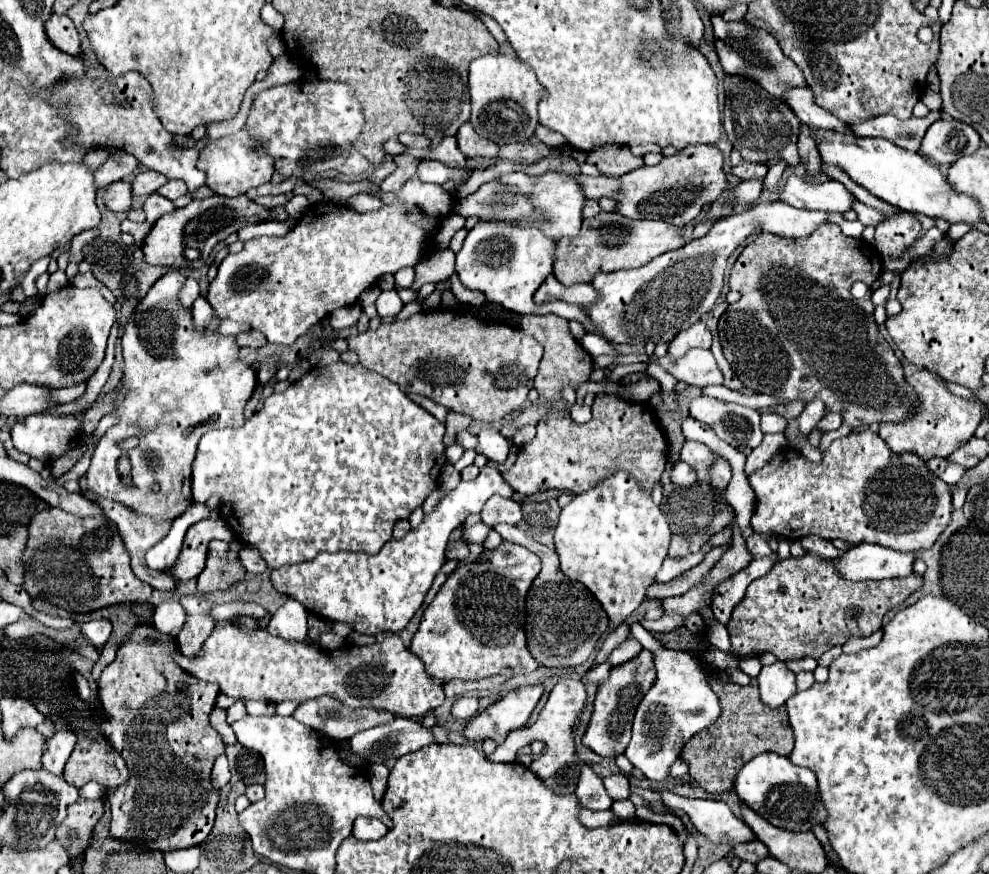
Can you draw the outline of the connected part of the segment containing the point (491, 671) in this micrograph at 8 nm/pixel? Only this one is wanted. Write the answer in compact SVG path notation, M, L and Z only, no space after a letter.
M502 542L492 552L492 558L488 562L472 562L454 570L442 584L436 598L424 610L420 628L410 644L410 650L424 662L428 674L448 682L450 678L478 680L500 674L504 670L512 670L514 674L534 672L536 660L528 654L524 638L524 600L530 582L538 576L540 570L540 558L534 552L512 542Z

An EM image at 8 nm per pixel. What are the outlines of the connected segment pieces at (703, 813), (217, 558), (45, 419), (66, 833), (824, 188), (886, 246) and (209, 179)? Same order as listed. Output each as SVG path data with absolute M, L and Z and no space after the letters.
M668 790L660 792L664 806L670 810L682 810L690 816L694 828L708 836L714 844L740 844L754 840L752 830L738 820L728 804L716 800L690 800Z
M212 540L208 548L208 560L206 568L202 570L202 594L214 592L214 590L228 590L238 580L244 580L246 570L238 560L226 558L230 550L228 542Z
M34 414L14 422L10 434L14 448L32 458L52 464L66 450L80 442L82 414L74 416L50 416Z
M80 798L78 802L68 806L68 816L58 826L56 836L60 838L62 846L68 850L70 856L78 856L88 848L88 842L92 838L92 828L100 820L102 812L104 812L102 800Z
M790 174L786 184L778 190L778 196L782 202L804 210L844 214L852 208L852 194L844 188L844 184L836 180L824 180L816 184Z
M896 212L876 226L876 244L884 256L900 256L920 234L920 222L914 214Z
M244 126L238 134L220 138L220 140L212 140L210 144L206 144L200 150L200 158L198 158L198 168L206 174L206 186L210 190L214 190L220 196L240 196L246 194L250 188L262 186L266 182L270 182L272 172L274 172L274 160L270 156L254 156L254 138L248 132L248 126Z

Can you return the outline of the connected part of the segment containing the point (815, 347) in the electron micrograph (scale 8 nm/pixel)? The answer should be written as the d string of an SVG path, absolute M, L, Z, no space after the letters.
M828 222L806 240L759 233L756 240L742 251L730 274L730 288L738 290L742 298L726 308L718 324L724 356L742 384L782 400L810 402L820 398L828 412L838 410L844 416L844 422L848 422L852 428L870 422L882 424L904 420L914 410L916 396L904 382L900 360L878 334L870 296L854 300L850 294L854 282L864 282L870 286L880 274L882 256L864 240L844 236L838 224Z

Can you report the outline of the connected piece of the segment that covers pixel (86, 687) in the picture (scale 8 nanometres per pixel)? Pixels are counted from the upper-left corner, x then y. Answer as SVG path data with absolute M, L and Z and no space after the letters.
M74 674L74 682L76 682L76 688L78 688L78 694L80 694L80 698L87 700L92 696L92 688L90 688L90 684L86 682L86 678L84 678L84 676L80 676L80 674Z

